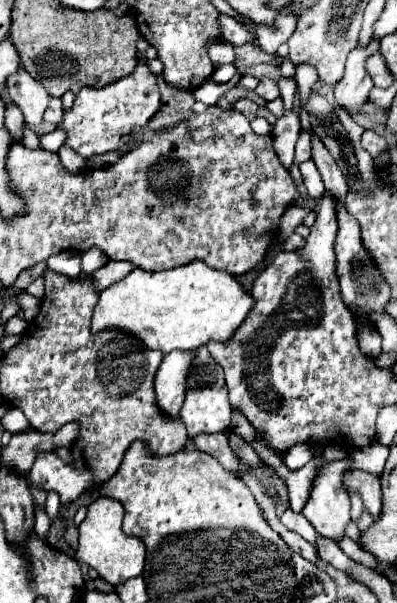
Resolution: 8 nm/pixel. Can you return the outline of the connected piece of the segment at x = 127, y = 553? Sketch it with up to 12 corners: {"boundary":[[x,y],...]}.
{"boundary":[[97,498],[75,558],[111,586],[141,576],[145,548],[121,530],[123,508]]}

